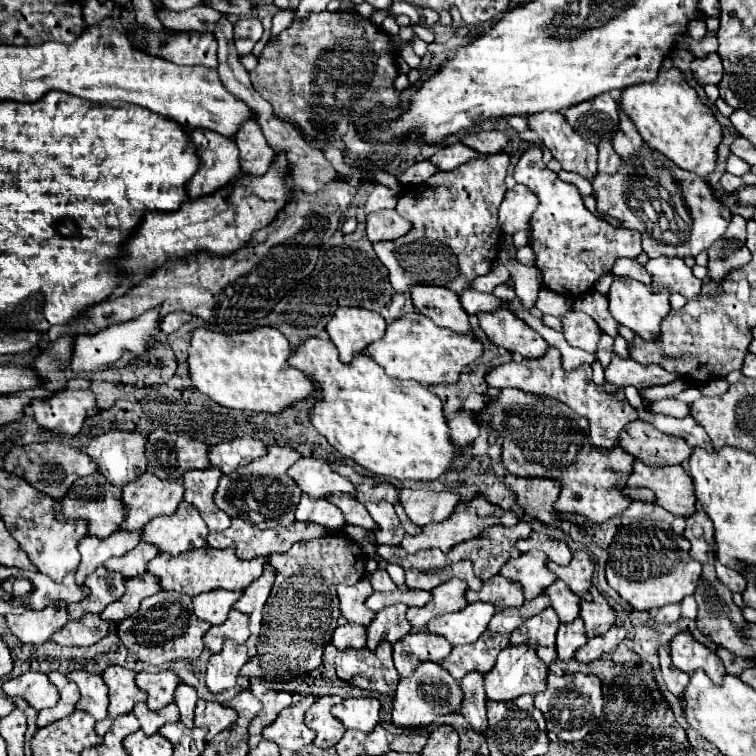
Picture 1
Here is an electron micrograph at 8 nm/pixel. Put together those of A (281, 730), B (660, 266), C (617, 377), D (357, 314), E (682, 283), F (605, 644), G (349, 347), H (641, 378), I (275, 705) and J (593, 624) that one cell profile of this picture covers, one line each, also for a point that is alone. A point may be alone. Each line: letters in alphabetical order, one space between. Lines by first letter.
A
B E
C H
D G
F
I
J

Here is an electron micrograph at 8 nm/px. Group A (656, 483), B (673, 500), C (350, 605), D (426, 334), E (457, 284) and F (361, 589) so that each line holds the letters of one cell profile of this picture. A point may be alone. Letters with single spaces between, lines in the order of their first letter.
A B
C F
D
E

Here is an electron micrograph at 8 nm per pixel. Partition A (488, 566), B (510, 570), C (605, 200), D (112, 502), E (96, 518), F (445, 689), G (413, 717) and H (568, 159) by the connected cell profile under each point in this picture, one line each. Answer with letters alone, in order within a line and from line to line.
A
B
C
D E
F G
H

